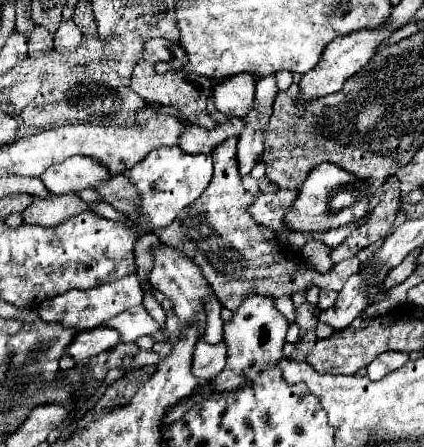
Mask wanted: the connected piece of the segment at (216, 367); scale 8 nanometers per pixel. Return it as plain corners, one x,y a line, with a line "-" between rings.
202,338
196,342
194,360
192,360
192,372
198,380
206,382
214,376
218,376
226,366
226,344
208,344

